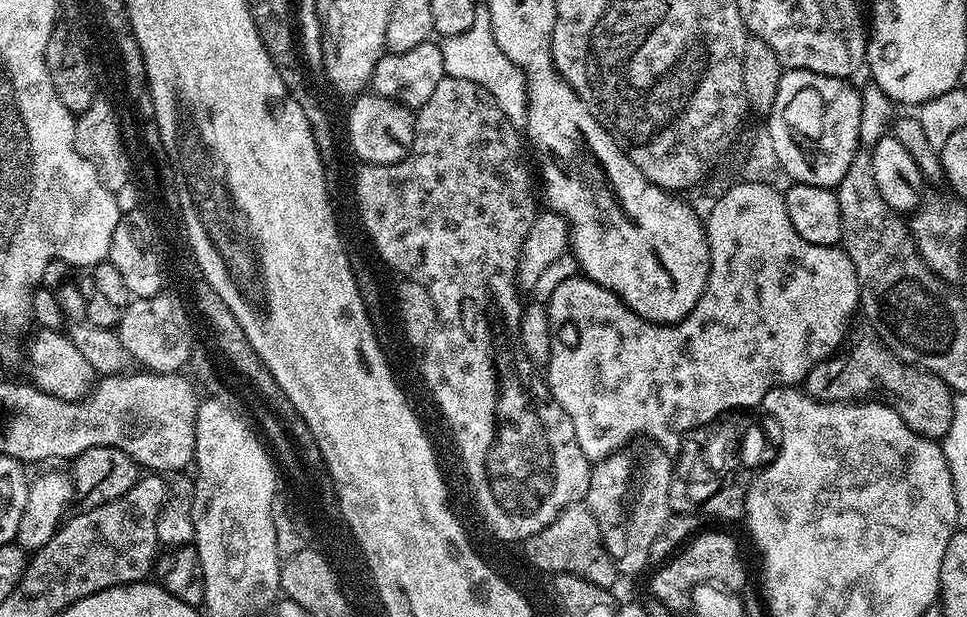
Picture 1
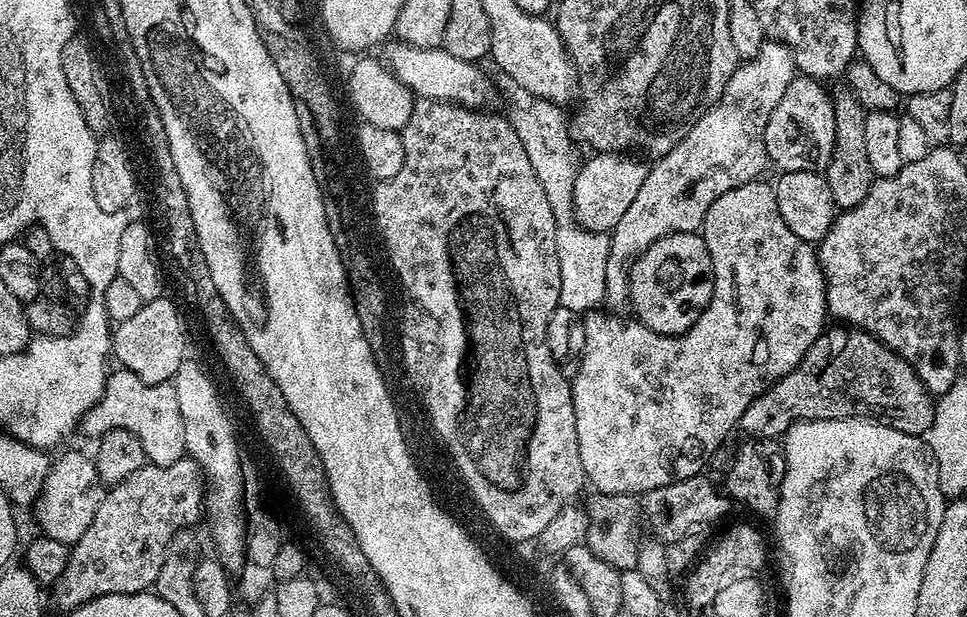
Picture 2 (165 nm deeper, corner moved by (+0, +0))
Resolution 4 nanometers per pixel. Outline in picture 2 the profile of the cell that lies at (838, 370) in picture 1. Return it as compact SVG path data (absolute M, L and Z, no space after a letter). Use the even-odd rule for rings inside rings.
M832 326L829 327L821 336L816 339L814 346L810 346L810 350L802 357L800 364L794 366L794 370L790 370L790 374L786 374L779 380L777 384L773 384L768 391L759 396L750 407L745 410L744 417L740 419L739 427L744 428L745 437L756 438L752 436L776 436L783 437L788 431L788 427L798 420L845 420L846 418L859 418L861 420L879 420L890 425L894 430L902 430L902 434L910 434L911 436L923 437L930 430L930 426L936 417L936 400L933 393L922 382L922 378L918 378L918 374L913 368L905 362L894 350L890 350L876 336L870 335L869 332L858 328L848 326Z

